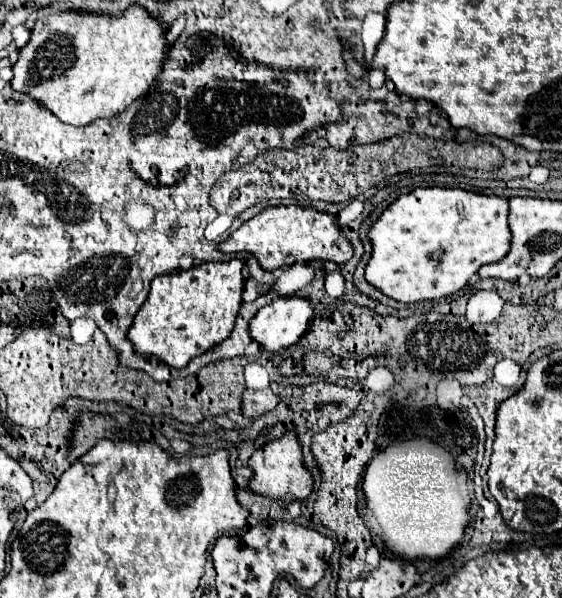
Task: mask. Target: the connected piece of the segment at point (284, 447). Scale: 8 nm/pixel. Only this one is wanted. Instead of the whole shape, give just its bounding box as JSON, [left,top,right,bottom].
[249,432,313,502]

